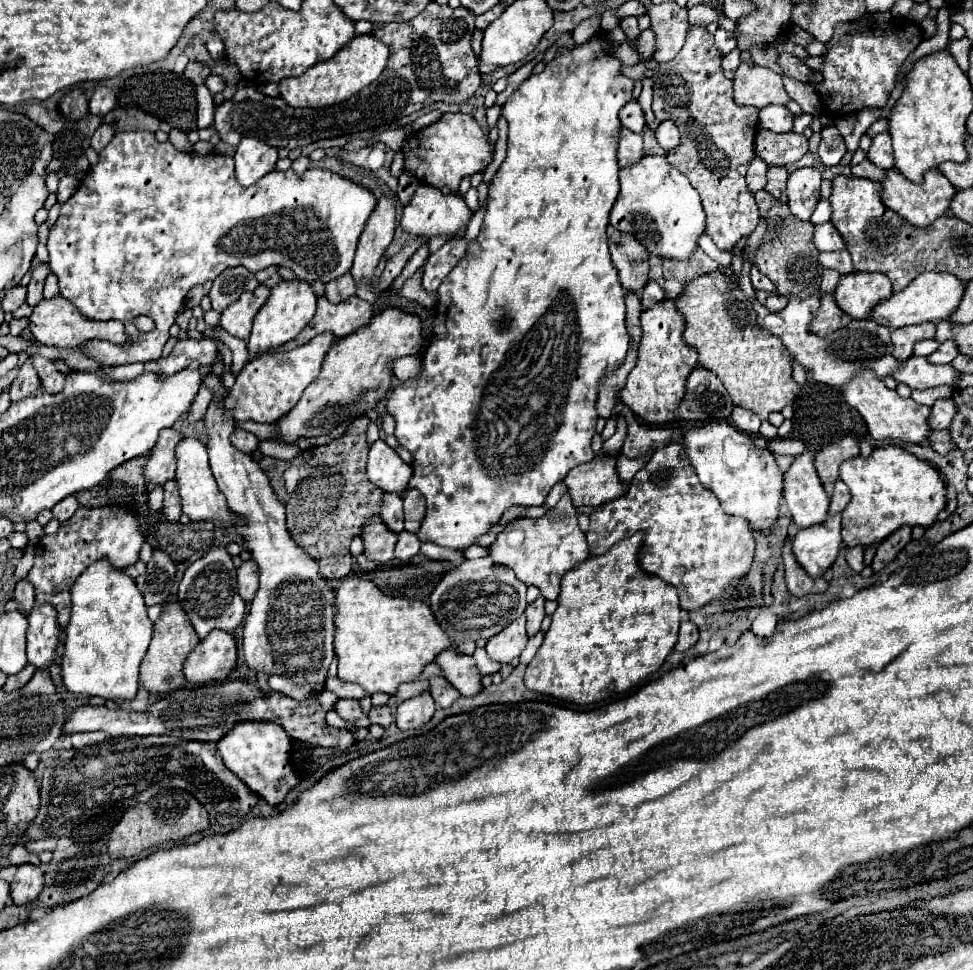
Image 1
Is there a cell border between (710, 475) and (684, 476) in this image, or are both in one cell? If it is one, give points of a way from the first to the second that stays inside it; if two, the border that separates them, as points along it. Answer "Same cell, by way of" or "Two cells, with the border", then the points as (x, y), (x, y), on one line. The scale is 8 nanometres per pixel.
Two cells, with the border (682, 443), (688, 456), (688, 461), (698, 474), (701, 484), (717, 495), (723, 510), (728, 515), (747, 520), (754, 531)

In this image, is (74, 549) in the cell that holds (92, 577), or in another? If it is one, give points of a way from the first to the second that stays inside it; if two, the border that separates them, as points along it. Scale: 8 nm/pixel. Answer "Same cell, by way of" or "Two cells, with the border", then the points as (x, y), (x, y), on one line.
Two cells, with the border (65, 631), (71, 617), (72, 600), (70, 591), (75, 580), (91, 564), (99, 560), (108, 560), (111, 566), (123, 571)

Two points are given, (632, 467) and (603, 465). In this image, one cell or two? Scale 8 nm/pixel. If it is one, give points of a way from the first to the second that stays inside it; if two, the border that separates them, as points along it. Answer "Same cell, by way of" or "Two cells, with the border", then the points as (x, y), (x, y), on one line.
Two cells, with the border (616, 457), (617, 476), (619, 477), (621, 484), (624, 484), (626, 487), (628, 487)

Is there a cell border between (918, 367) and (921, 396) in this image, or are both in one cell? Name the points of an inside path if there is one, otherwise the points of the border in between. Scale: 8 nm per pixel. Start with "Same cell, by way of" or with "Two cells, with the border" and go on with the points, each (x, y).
Two cells, with the border (912, 389), (928, 390), (938, 387), (949, 387), (952, 388), (954, 391)

